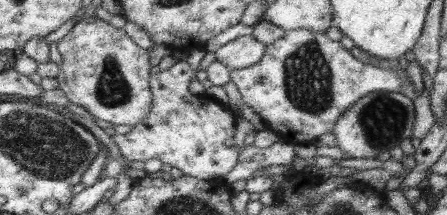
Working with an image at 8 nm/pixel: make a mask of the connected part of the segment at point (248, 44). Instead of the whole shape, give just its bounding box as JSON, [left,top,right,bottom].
[216,36,266,70]

